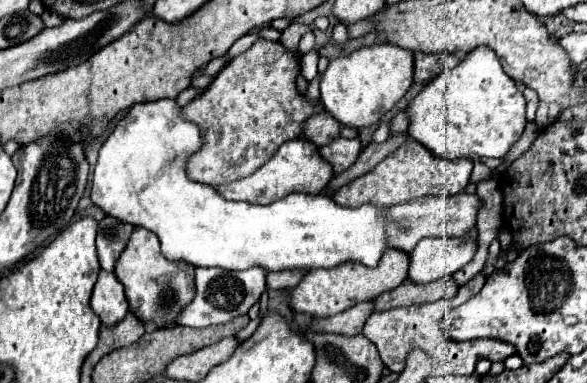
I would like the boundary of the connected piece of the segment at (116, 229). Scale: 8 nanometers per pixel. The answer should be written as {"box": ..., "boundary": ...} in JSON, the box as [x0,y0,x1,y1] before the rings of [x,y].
{"box":[96,216,134,272],"boundary":[[[106,216],[98,222],[98,236],[96,236],[96,250],[102,270],[114,272],[114,266],[124,252],[130,236],[134,232],[132,224],[122,224],[118,218]]]}

